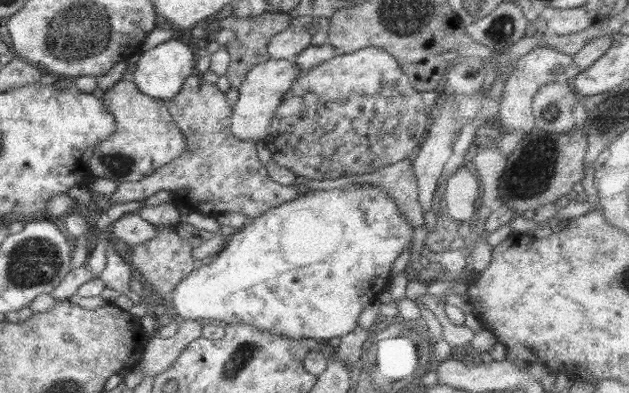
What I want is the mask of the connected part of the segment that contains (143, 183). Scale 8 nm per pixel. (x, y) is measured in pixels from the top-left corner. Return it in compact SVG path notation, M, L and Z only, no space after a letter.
M194 73L184 82L180 93L176 97L165 102L172 119L178 129L185 135L187 148L185 152L176 157L176 160L156 169L152 177L144 177L140 181L124 181L118 185L116 192L110 195L110 205L128 203L129 201L141 201L158 191L170 191L172 198L180 199L187 203L192 211L203 215L216 217L224 212L243 213L249 220L260 217L260 214L274 206L282 205L286 201L292 201L302 195L302 188L280 185L268 175L267 169L261 164L256 150L256 142L248 142L237 138L230 131L230 116L233 107L228 104L226 94L217 85L208 84L202 75Z

